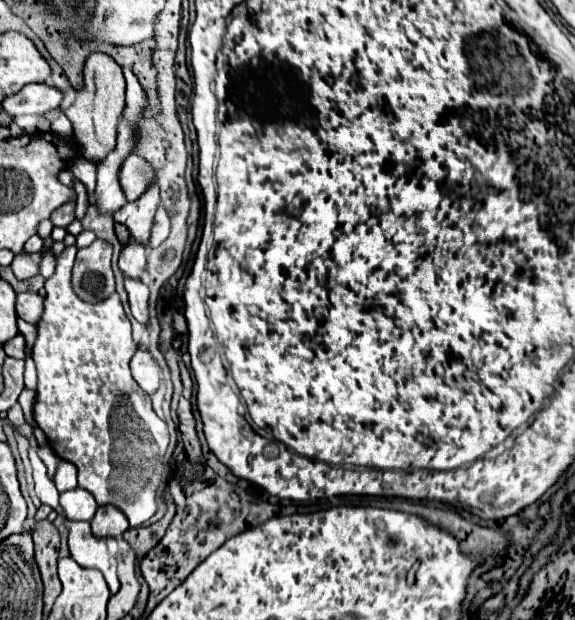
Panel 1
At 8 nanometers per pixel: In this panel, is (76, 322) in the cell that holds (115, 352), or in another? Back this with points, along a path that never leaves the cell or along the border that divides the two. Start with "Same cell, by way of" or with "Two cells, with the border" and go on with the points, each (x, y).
Same cell, by way of (92, 333)

